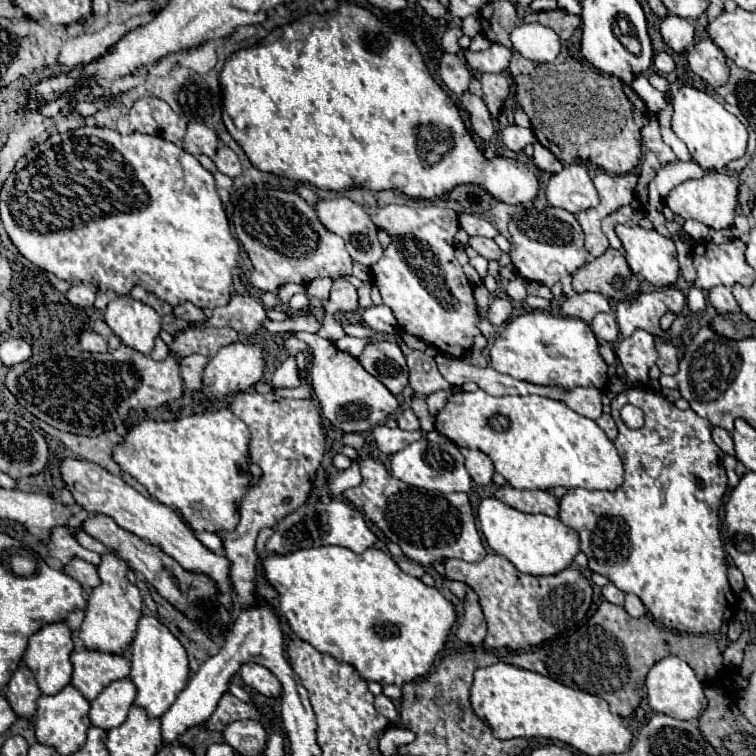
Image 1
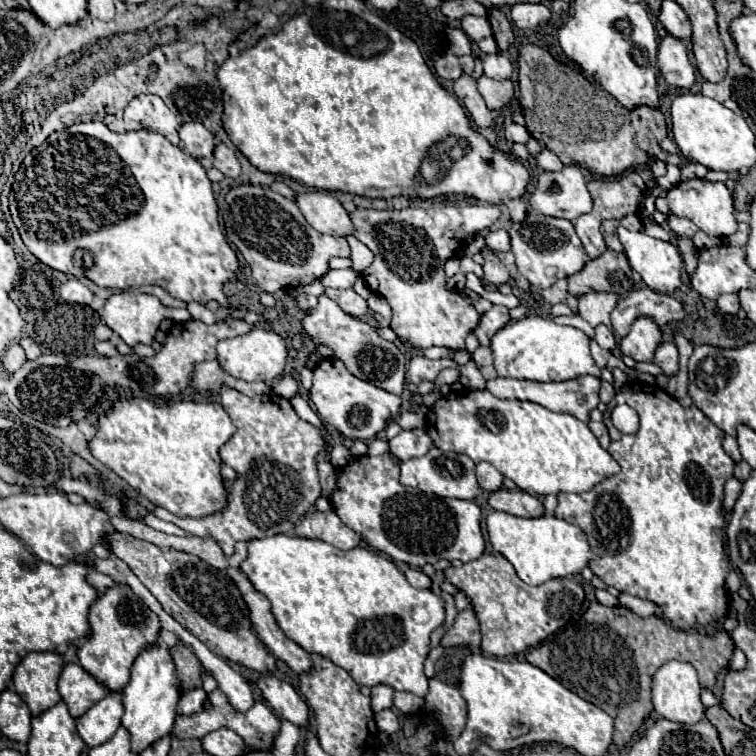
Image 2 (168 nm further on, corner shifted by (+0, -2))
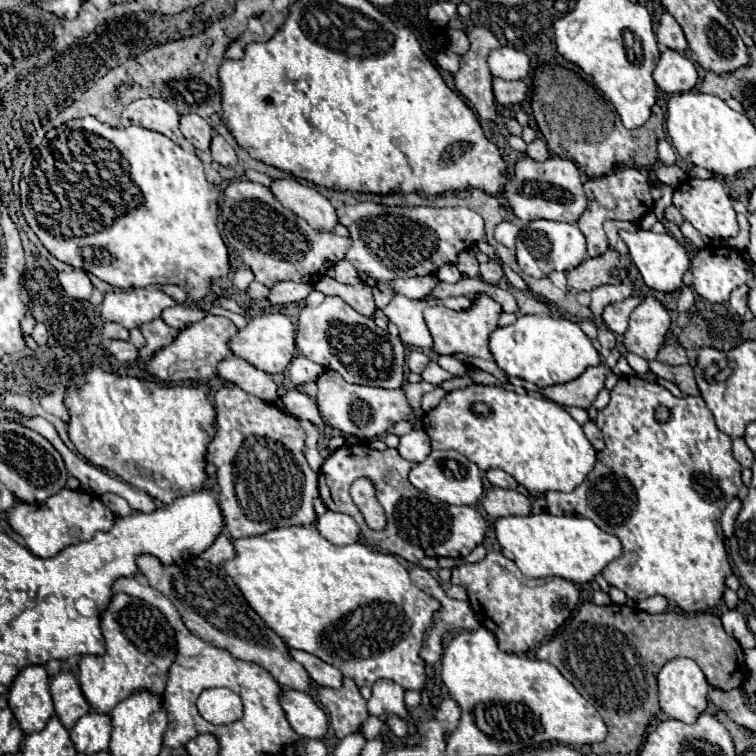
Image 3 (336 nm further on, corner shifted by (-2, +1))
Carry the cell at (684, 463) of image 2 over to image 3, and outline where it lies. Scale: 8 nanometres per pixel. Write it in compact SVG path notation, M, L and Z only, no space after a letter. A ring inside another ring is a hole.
M624 375L618 379L610 393L610 403L596 415L596 425L606 443L606 449L598 453L596 467L574 491L546 493L548 511L552 515L574 513L588 517L600 529L616 535L622 541L622 557L612 561L604 569L602 577L610 585L622 589L630 599L642 601L662 593L686 613L700 613L716 607L726 589L724 581L728 575L732 575L724 549L720 515L742 489L742 465L732 457L732 439L716 427L714 415L702 397L678 399L666 387L642 381L634 375ZM658 405L666 405L670 409L672 415L668 423L658 423L654 419L654 409Z

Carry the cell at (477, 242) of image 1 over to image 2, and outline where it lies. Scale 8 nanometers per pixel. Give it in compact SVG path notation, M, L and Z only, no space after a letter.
M484 248L482 250L482 256L484 256L484 274L486 274L486 280L492 282L492 284L504 284L508 282L510 274L506 270L506 266L500 262L500 258L490 250L490 248Z

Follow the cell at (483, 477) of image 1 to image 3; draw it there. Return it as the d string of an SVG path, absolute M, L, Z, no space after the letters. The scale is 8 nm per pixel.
M490 469L490 471L486 473L486 479L488 479L494 487L506 487L506 489L516 489L516 487L518 487L516 479L514 479L512 475L504 473L502 469Z

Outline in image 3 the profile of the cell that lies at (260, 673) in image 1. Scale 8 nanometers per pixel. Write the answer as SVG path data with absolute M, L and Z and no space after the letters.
M282 691L280 695L282 709L292 725L292 729L306 737L324 741L328 735L328 717L316 705L316 701L302 691Z

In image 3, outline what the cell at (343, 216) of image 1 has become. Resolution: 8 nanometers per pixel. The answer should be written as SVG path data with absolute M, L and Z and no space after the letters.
M274 179L270 183L270 191L286 209L306 219L312 229L332 231L338 223L336 209L330 205L330 201L314 187L302 185L298 179Z

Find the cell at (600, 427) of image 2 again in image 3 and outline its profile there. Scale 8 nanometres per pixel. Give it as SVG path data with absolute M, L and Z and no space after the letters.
M586 421L586 423L582 425L582 429L584 429L584 435L588 437L588 441L592 443L592 447L594 447L596 451L602 451L602 449L604 449L604 441L602 441L602 433L600 433L600 429L596 427L596 423L594 423L594 421Z

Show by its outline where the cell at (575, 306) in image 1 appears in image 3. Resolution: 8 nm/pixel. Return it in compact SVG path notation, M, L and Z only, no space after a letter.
M600 285L600 287L592 289L590 295L592 295L590 309L596 315L596 319L602 321L604 307L610 303L616 303L616 301L624 301L626 297L632 297L634 287L632 285Z

